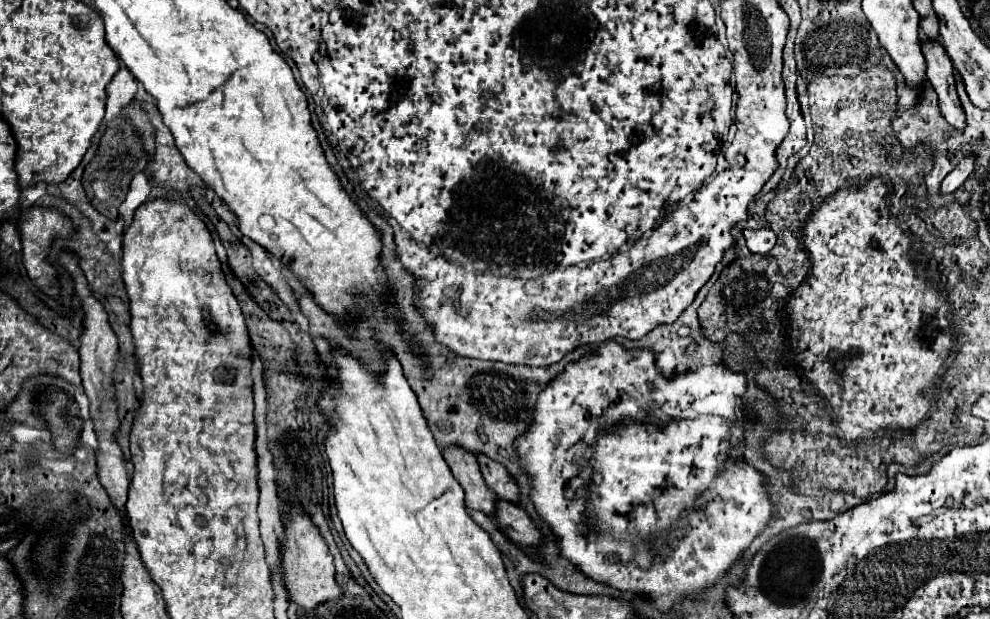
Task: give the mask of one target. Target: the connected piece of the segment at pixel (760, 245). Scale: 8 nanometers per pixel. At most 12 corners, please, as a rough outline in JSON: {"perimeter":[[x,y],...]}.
{"perimeter":[[771,229],[743,231],[751,253],[767,255],[777,237]]}

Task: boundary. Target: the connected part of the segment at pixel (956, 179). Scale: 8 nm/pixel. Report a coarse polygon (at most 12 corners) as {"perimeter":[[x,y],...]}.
{"perimeter":[[965,157],[941,183],[939,195],[951,195],[973,171]]}

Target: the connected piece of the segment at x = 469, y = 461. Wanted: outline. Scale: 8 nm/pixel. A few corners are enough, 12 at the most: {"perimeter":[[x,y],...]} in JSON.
{"perimeter":[[449,445],[443,457],[465,491],[465,505],[491,515],[497,495],[475,455]]}

